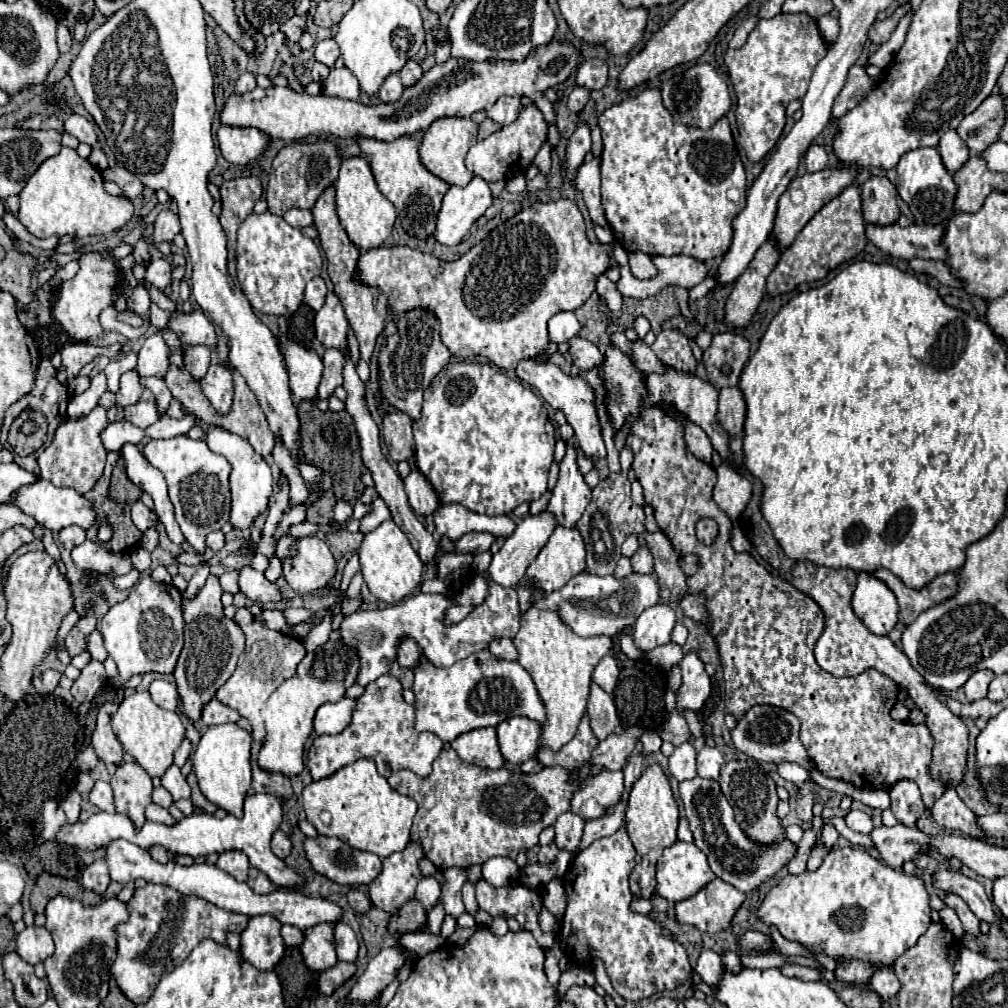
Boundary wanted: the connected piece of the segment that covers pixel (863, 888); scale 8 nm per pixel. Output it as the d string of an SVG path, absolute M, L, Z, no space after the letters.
M838 847L826 855L816 871L788 875L772 887L758 909L758 917L766 921L766 925L776 925L786 939L798 941L812 951L824 951L828 957L856 957L872 965L892 965L932 923L928 903L930 895L920 875L906 875L884 865L864 847Z

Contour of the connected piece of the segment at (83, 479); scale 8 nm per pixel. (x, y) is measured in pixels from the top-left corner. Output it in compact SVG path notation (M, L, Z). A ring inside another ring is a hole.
M96 407L88 417L72 423L66 421L56 429L54 441L38 455L38 467L40 467L40 477L52 481L56 487L70 487L76 489L78 493L90 491L96 481L100 479L106 463L106 449L100 439L100 431L108 425L106 419L106 409Z

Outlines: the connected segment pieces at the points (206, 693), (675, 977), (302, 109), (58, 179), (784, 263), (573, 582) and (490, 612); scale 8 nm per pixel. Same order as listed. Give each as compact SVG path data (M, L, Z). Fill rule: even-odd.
M210 575L202 591L198 593L198 597L184 601L182 607L184 621L186 621L184 649L174 669L174 679L182 701L182 713L194 723L200 719L200 707L204 707L204 703L208 703L208 699L216 695L218 687L224 685L228 677L234 673L236 661L244 651L244 633L232 619L224 617L220 595L222 595L222 587L218 583L218 577Z
M620 829L610 837L602 837L590 847L576 853L572 867L562 879L568 897L568 907L562 917L562 927L556 939L564 945L564 953L572 965L594 967L594 959L602 959L616 993L628 1001L642 1001L654 993L666 989L672 991L688 983L692 979L692 967L688 961L688 953L680 941L672 939L672 935L656 919L650 919L648 915L640 915L630 909L632 893L628 887L628 875L634 869L634 857L636 851L626 829Z
M552 41L550 45L538 47L526 61L522 63L508 63L508 61L484 61L484 63L476 63L476 61L464 61L464 59L454 59L450 57L444 65L434 65L430 71L424 73L424 77L404 89L402 97L394 103L380 103L380 105L362 105L358 101L346 101L346 99L332 99L328 95L308 95L306 91L296 93L290 87L272 87L272 89L260 89L256 87L250 93L244 95L232 95L222 111L222 123L230 125L230 127L256 127L262 133L270 135L270 137L278 137L284 141L298 141L304 139L308 135L332 135L336 139L356 139L356 137L374 137L380 141L394 141L398 137L408 137L416 131L426 131L436 119L442 117L470 117L474 111L480 109L488 109L492 107L492 103L498 97L504 95L526 95L530 97L540 111L544 111L544 117L548 119L548 123L556 121L554 115L554 107L552 103L544 97L544 91L548 87L554 87L562 81L568 79L568 75L572 73L572 69L576 69L582 63L582 55L580 51L570 45L570 43L558 43Z
M62 147L58 155L46 159L20 191L18 219L38 239L52 235L72 235L78 239L110 235L124 227L132 215L130 199L108 195L102 187L102 173L70 147Z
M850 185L830 203L826 203L798 233L796 241L782 253L776 269L768 277L766 291L774 297L780 293L794 291L800 283L812 283L824 279L832 269L836 269L844 261L850 261L866 247L868 239L864 235L864 229L866 223L862 219L860 209L860 189Z
M588 571L572 577L562 589L552 591L550 595L542 595L536 599L538 609L554 611L564 625L568 625L576 635L580 637L592 637L592 635L608 635L614 637L624 627L634 625L636 617L646 609L656 605L660 599L658 595L658 583L656 575L636 575L616 579L614 575L592 575Z
M480 573L488 581L488 597L472 609L472 613L452 625L444 623L444 615L448 607L452 605L454 593L414 593L406 599L402 599L396 605L388 605L384 609L366 609L356 611L352 615L346 615L340 623L340 635L342 643L352 647L358 653L360 669L356 675L356 683L366 687L380 675L390 671L390 665L396 661L396 649L402 643L402 639L410 637L418 643L422 655L434 665L434 667L448 667L456 663L458 659L468 657L470 653L488 649L490 641L494 639L514 639L520 627L520 609L518 609L518 593L514 587L502 587L488 579L488 573Z

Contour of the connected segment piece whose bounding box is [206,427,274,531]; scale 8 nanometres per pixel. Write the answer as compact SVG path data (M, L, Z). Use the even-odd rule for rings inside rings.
M220 427L212 429L206 437L206 443L208 447L226 457L226 461L232 465L232 473L230 473L230 489L232 489L232 513L230 513L230 523L236 527L236 529L248 529L256 517L260 513L266 511L268 507L268 501L270 501L270 495L272 495L272 487L274 487L274 479L272 479L272 471L270 471L270 465L262 459L260 453L256 453L250 443L230 431L224 431Z

